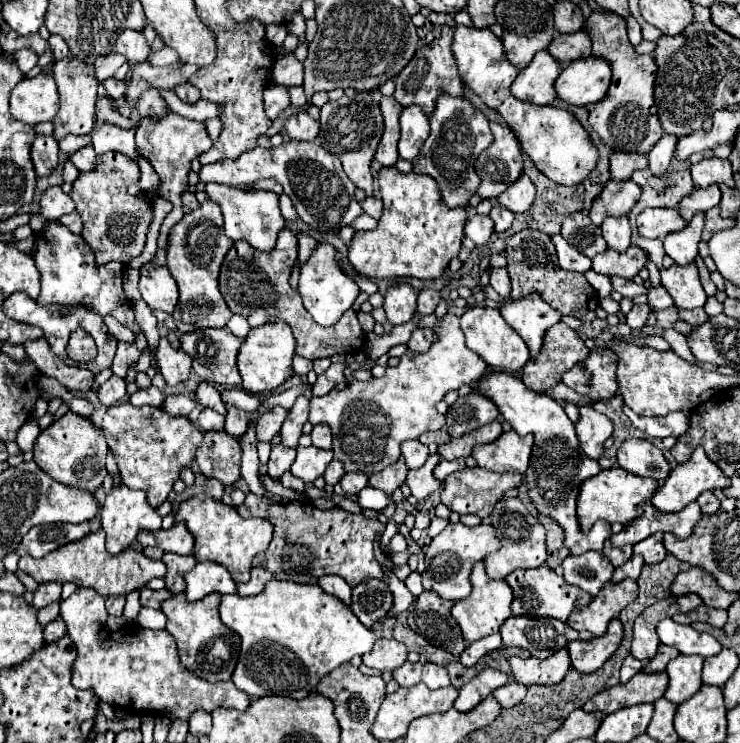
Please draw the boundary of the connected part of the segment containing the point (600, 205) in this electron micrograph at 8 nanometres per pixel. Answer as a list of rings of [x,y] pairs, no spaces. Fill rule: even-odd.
[[[632,179],[608,181],[602,193],[592,201],[590,219],[594,225],[602,225],[606,217],[628,215],[628,211],[636,205],[636,199],[640,199],[640,187]]]

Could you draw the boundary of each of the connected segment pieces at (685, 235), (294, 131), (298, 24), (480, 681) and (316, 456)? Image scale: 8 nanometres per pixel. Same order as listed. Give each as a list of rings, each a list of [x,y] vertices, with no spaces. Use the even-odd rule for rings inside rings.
[[[696,213],[694,219],[672,235],[664,237],[664,251],[676,265],[690,265],[698,257],[698,243],[704,229],[704,213]]]
[[[300,111],[286,121],[284,129],[292,141],[314,141],[318,137],[320,125],[306,111]]]
[[[297,12],[290,23],[287,24],[288,33],[292,33],[297,37],[302,36],[306,30],[305,18],[301,12]]]
[[[484,669],[480,675],[476,675],[476,679],[472,679],[470,683],[466,683],[460,689],[460,695],[454,703],[454,707],[458,711],[472,711],[482,699],[486,699],[494,689],[502,687],[508,683],[508,675],[496,669]]]
[[[298,447],[298,455],[290,467],[290,473],[304,483],[312,483],[314,479],[324,475],[330,461],[332,451],[320,451],[316,447]]]

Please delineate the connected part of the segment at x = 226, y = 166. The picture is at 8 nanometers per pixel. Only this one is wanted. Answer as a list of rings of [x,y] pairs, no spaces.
[[[288,141],[274,149],[254,147],[244,155],[240,155],[238,159],[222,159],[212,165],[202,165],[198,175],[202,183],[216,181],[216,183],[240,187],[242,191],[248,191],[250,185],[260,179],[276,179],[284,187],[284,193],[292,199],[292,205],[296,207],[300,219],[318,233],[340,233],[342,227],[350,225],[356,217],[364,213],[354,197],[356,187],[346,177],[340,159],[324,151],[316,143]]]

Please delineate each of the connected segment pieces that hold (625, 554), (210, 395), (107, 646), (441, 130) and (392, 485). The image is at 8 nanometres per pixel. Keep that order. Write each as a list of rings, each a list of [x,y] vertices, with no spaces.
[[[606,541],[604,543],[604,555],[612,561],[612,565],[614,567],[620,567],[620,565],[624,565],[630,557],[632,557],[632,547],[612,547],[612,543],[610,541]]]
[[[202,381],[202,383],[198,385],[198,393],[196,393],[196,397],[198,397],[198,403],[202,403],[204,407],[214,409],[214,411],[218,411],[220,415],[226,415],[226,405],[222,403],[220,393],[218,393],[218,389],[216,389],[214,385]]]
[[[80,587],[72,597],[60,601],[60,617],[66,623],[70,639],[78,647],[78,659],[72,667],[74,687],[94,689],[98,699],[112,707],[124,711],[134,709],[134,713],[158,713],[182,721],[188,721],[198,709],[210,713],[218,707],[232,707],[238,711],[246,711],[250,707],[250,697],[236,689],[232,681],[208,683],[192,675],[180,663],[176,643],[168,631],[152,631],[136,623],[128,623],[100,643],[98,633],[106,625],[108,613],[104,599],[86,587]]]
[[[444,93],[436,101],[436,107],[430,117],[430,127],[432,131],[422,145],[420,155],[414,159],[414,173],[430,175],[440,187],[444,205],[448,205],[450,209],[468,207],[470,197],[480,185],[480,177],[474,171],[474,163],[478,155],[486,151],[494,141],[490,121],[480,109],[474,107],[472,101]]]
[[[400,457],[400,461],[392,467],[386,467],[384,471],[380,471],[378,475],[372,475],[370,477],[370,487],[376,487],[376,489],[382,489],[384,493],[394,493],[396,489],[400,489],[406,481],[406,473],[408,473],[408,467],[404,463],[404,459]]]

